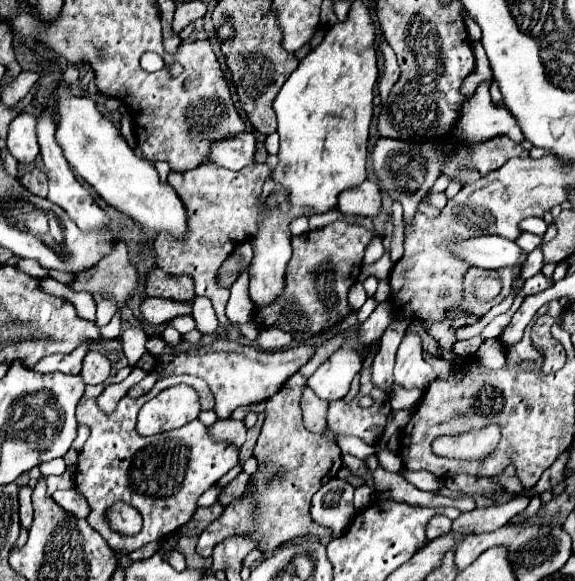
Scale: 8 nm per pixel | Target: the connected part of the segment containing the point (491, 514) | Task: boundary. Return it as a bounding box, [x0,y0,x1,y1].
[453,496,529,534]

